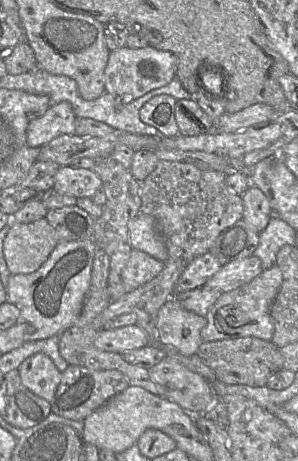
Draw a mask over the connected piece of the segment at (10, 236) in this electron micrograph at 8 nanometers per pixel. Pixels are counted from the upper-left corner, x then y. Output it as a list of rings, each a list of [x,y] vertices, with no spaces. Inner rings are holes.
[[[46,218],[12,225],[3,243],[3,254],[12,275],[35,272],[48,259],[58,243]]]

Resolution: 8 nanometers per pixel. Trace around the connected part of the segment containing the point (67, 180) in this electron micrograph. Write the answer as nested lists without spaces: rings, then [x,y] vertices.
[[[61,166],[54,176],[53,188],[60,194],[74,198],[90,198],[103,187],[99,176],[90,169]]]

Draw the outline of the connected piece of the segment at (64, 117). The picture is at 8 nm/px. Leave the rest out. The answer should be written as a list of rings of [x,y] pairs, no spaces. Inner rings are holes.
[[[69,102],[50,106],[45,114],[29,122],[26,128],[27,144],[32,148],[41,148],[60,135],[74,135],[76,119]]]

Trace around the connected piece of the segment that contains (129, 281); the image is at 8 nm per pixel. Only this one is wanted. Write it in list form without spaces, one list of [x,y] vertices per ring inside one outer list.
[[[132,249],[121,277],[126,292],[135,290],[156,277],[165,266],[165,262],[151,255]]]

